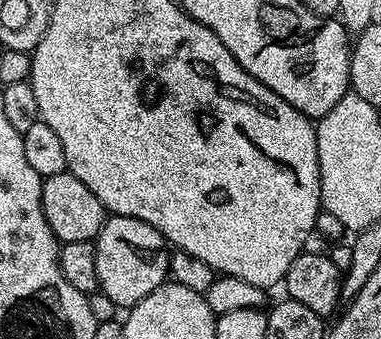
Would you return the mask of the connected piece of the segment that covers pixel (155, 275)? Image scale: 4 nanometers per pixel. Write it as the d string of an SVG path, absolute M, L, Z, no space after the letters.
M110 214L103 229L99 229L93 248L95 273L99 273L99 289L107 293L111 301L115 301L118 309L135 306L143 301L143 297L147 297L147 293L166 282L171 251L159 229L147 225L147 221Z

